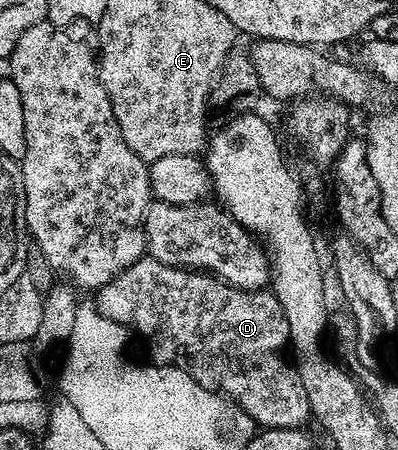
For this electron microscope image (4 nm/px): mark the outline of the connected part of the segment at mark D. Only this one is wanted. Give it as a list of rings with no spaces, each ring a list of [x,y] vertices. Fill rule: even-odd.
[[[142,257],[107,285],[97,288],[95,306],[103,317],[121,323],[130,332],[138,331],[154,364],[180,367],[203,389],[215,391],[230,403],[246,411],[261,429],[304,428],[311,412],[307,389],[297,376],[296,366],[287,354],[289,326],[272,290],[241,291],[222,279],[198,269],[164,263],[152,257]]]

